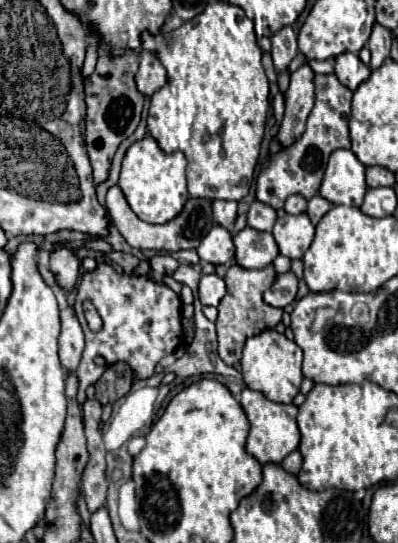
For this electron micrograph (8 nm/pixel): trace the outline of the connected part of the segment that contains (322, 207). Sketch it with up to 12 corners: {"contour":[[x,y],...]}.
{"contour":[[315,194],[309,200],[307,214],[311,222],[323,218],[323,214],[331,210],[329,200]]}

